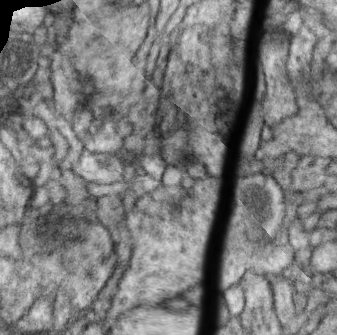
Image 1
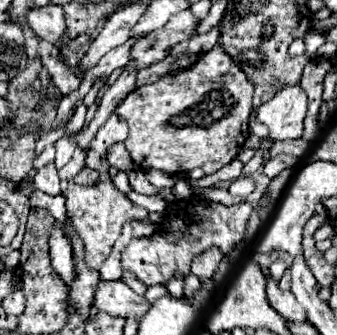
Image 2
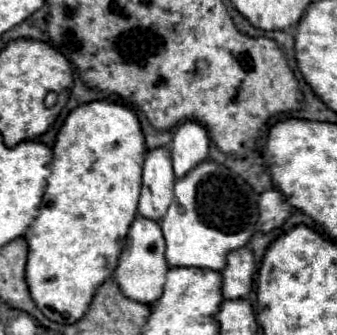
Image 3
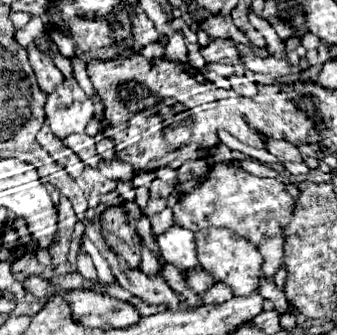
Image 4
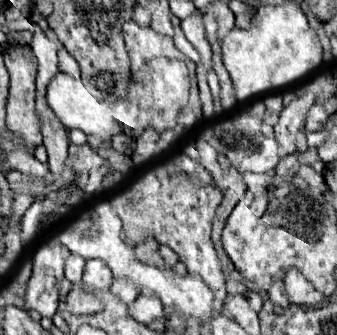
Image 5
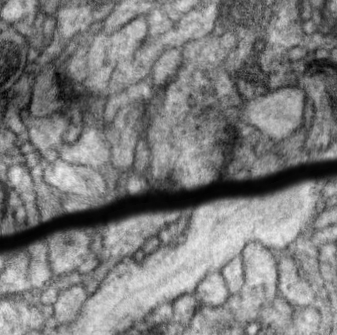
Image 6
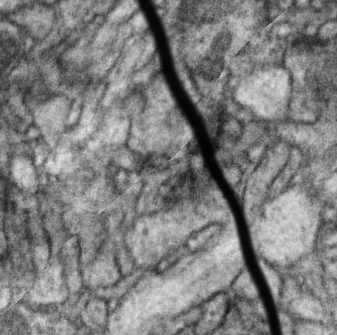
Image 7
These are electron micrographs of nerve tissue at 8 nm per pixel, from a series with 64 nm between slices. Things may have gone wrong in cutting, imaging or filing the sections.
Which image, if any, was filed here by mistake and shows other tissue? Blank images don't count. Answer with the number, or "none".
3

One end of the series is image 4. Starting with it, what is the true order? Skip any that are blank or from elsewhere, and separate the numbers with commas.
4, 2, 7, 6, 1, 5

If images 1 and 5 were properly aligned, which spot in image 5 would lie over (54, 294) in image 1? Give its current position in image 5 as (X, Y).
(280, 264)

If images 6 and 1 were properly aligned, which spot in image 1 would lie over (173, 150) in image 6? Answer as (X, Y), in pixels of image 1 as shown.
(191, 135)

